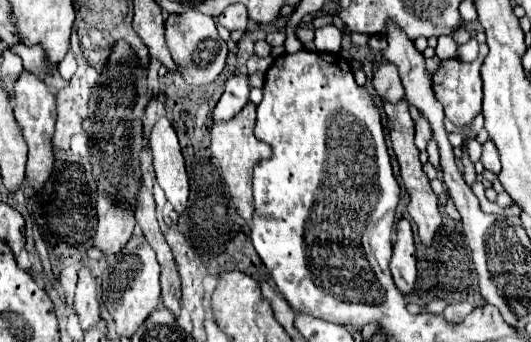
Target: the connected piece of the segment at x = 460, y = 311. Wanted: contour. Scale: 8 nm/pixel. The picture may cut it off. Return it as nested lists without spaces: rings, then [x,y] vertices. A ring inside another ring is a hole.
[[[457,302],[457,304],[449,304],[449,306],[445,308],[445,316],[447,316],[451,322],[459,324],[459,322],[463,322],[463,318],[465,318],[467,314],[471,314],[471,310],[473,309],[473,306],[468,302]]]

